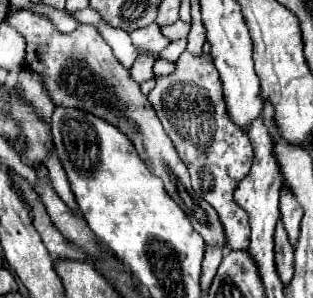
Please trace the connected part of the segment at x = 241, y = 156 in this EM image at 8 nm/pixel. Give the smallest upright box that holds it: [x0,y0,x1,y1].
[147,51,253,251]

